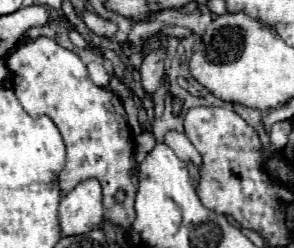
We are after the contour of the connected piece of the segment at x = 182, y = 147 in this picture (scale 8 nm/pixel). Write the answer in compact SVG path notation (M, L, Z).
M168 132L166 138L164 138L164 142L166 142L182 160L192 158L192 162L194 162L196 166L202 166L200 154L192 148L192 144L188 144L188 138L186 138L184 134L180 134L180 132Z

